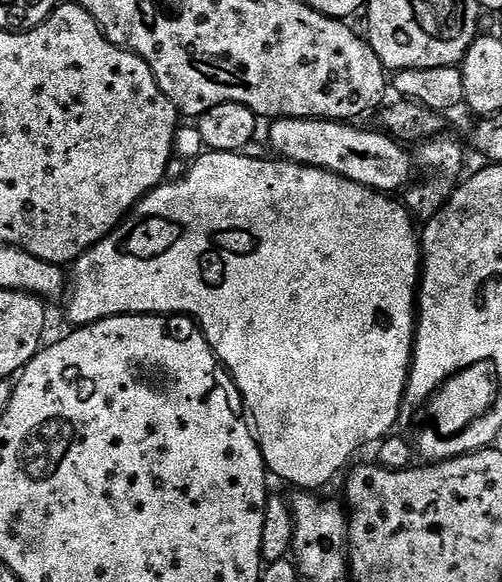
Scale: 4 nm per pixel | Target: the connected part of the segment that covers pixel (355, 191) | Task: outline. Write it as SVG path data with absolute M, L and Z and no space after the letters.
M205 152L190 165L193 167L186 172L185 178L178 182L166 181L142 198L121 225L77 259L72 267L73 274L71 270L67 312L77 318L77 322L89 322L89 318L102 316L124 318L130 314L183 314L192 318L201 327L218 362L229 371L237 391L241 393L241 401L251 415L268 473L274 479L290 482L295 486L293 488L313 492L318 489L316 486L327 485L368 442L380 443L394 433L393 425L405 406L405 383L409 380L409 367L413 364L413 344L417 333L418 290L423 265L419 257L419 234L413 231L414 215L398 199L396 202L396 197L314 166L245 157L249 156L241 152Z

